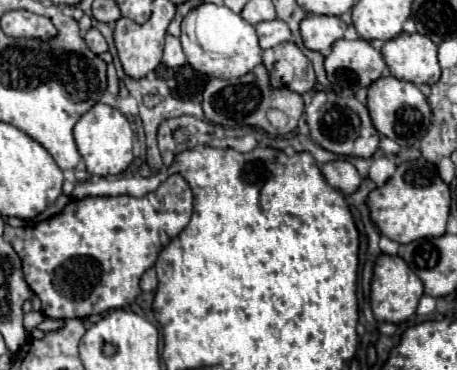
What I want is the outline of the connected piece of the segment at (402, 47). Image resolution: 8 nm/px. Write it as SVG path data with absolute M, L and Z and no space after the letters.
M400 33L380 49L390 73L414 85L434 85L440 79L436 45L420 33Z

